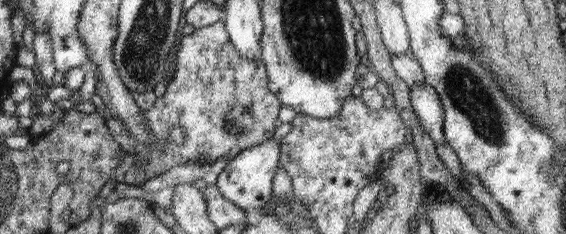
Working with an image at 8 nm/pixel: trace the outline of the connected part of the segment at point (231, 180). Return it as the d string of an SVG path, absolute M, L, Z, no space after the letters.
M273 138L241 151L234 159L230 159L227 166L217 178L217 189L233 205L243 211L253 211L257 207L267 207L272 199L272 181L277 169L281 166L282 146Z

